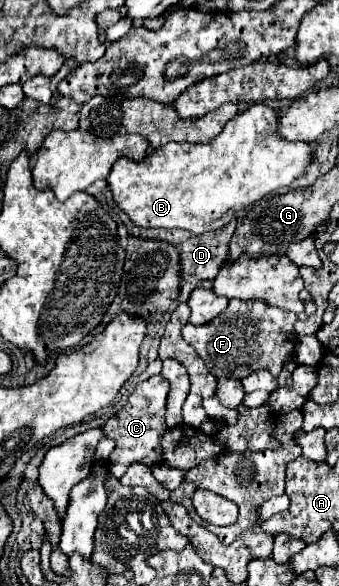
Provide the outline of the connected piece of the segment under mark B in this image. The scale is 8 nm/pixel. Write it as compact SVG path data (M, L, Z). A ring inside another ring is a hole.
M253 104L239 116L231 118L219 136L211 138L205 144L167 144L153 154L145 156L141 162L131 162L129 158L119 158L111 174L107 176L109 190L115 204L131 218L135 226L141 228L183 228L193 234L205 234L217 228L223 228L231 218L223 218L229 210L239 206L255 204L265 198L269 192L279 188L289 188L293 178L299 178L305 172L305 166L311 162L311 150L307 142L287 142L275 136L277 114L265 104Z

